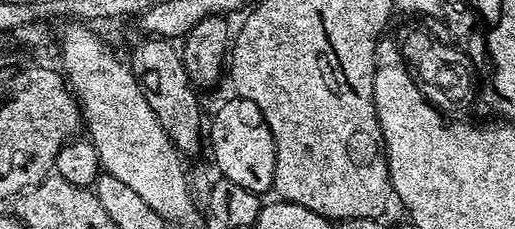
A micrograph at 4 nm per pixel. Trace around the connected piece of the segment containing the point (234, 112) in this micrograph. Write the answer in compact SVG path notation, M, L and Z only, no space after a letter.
M238 95L232 98L209 121L209 149L211 145L215 165L219 168L218 176L224 181L232 181L245 187L245 191L270 194L275 184L275 144L269 131L269 123L265 123L265 115L261 115L257 103L249 103L249 99Z

